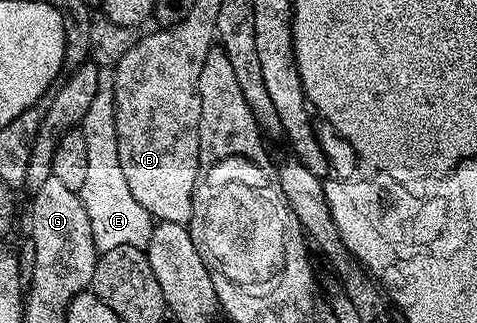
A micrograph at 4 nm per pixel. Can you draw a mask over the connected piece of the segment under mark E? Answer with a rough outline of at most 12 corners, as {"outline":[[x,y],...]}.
{"outline":[[112,73],[79,129],[95,248],[145,247],[155,220],[119,165]]}

